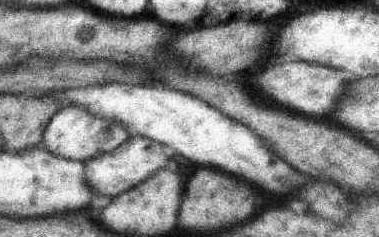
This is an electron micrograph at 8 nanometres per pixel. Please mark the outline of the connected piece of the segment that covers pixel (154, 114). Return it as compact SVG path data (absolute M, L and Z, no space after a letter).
M105 83L57 91L51 93L47 99L57 101L59 106L64 105L64 102L77 105L87 109L95 117L117 121L123 125L128 136L152 139L170 152L185 157L187 161L193 161L195 165L218 169L246 181L258 192L283 195L295 187L305 187L309 181L297 169L277 157L249 127L223 115L199 97L168 88L161 83L153 86Z

